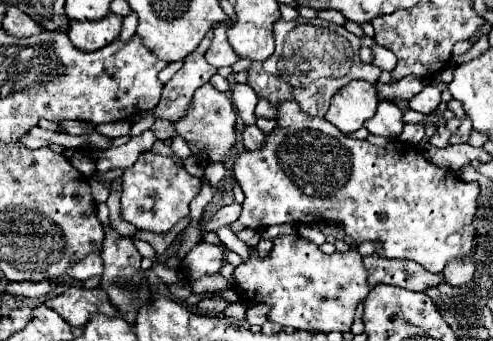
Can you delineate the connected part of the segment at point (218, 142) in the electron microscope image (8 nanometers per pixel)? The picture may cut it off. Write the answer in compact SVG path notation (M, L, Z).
M205 84L195 92L193 104L191 104L187 116L183 120L179 120L175 124L175 128L185 138L185 142L191 148L193 156L197 156L201 160L211 158L215 162L225 164L229 160L229 156L231 156L231 148L237 142L235 124L237 124L237 114L235 114L233 102L227 98L227 94L215 90L211 84Z

